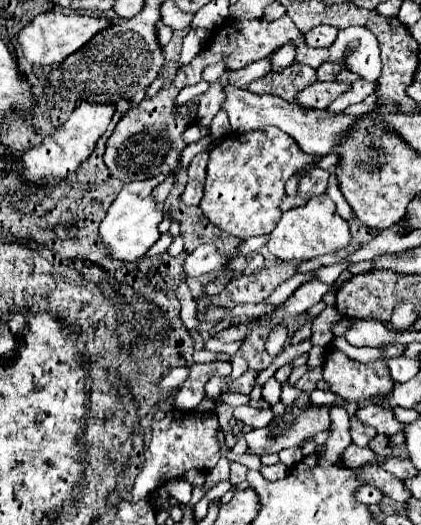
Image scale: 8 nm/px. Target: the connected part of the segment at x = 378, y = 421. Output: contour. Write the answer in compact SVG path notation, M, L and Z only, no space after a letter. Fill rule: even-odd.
M368 405L368 407L362 407L354 413L354 417L364 423L364 425L370 425L374 427L378 433L384 433L384 435L394 435L398 431L402 431L402 423L396 421L392 409L386 409L386 407L378 407L378 405Z

